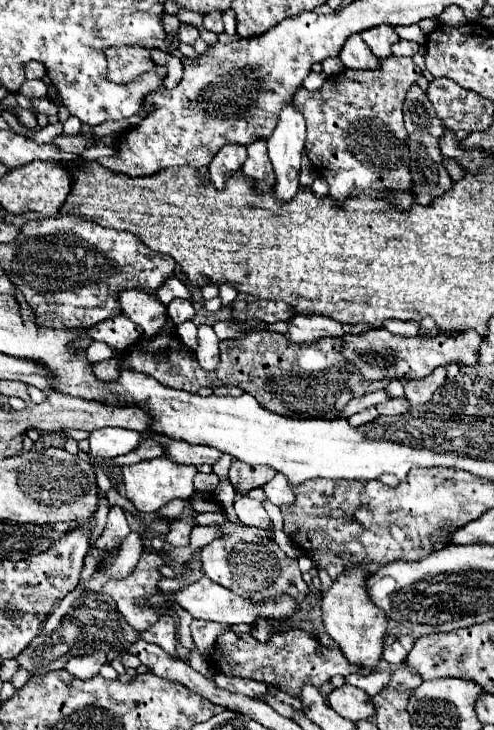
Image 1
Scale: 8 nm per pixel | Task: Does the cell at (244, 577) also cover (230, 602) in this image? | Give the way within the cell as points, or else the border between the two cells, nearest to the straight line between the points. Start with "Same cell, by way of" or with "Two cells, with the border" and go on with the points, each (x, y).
Two cells, with the border (203, 576), (227, 587), (230, 591), (235, 591), (243, 598), (259, 601), (287, 593), (295, 597), (300, 604)

